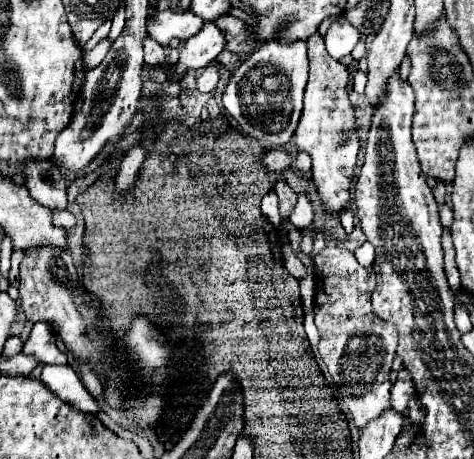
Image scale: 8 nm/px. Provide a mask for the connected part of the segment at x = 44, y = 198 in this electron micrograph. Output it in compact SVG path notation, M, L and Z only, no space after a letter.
M28 160L24 172L30 196L50 210L66 210L66 182L64 174L52 164L52 160Z

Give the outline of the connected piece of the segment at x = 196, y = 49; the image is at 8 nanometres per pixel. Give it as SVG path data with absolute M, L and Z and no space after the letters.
M206 22L200 30L200 34L194 34L188 38L183 48L179 51L179 61L172 66L172 70L178 76L178 82L189 70L206 68L216 56L224 50L224 36L222 32L212 24Z

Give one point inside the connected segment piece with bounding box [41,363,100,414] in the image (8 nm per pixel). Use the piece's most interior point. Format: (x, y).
(59, 378)

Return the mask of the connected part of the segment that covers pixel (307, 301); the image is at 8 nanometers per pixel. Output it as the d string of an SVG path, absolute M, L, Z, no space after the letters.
M306 270L306 276L300 280L300 300L306 312L314 308L314 292L316 292L316 278L310 270Z

